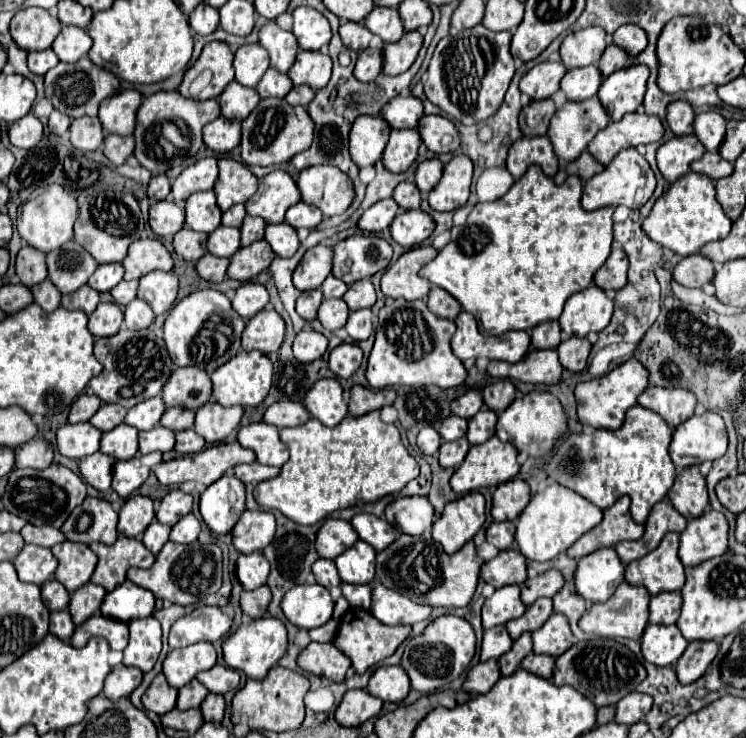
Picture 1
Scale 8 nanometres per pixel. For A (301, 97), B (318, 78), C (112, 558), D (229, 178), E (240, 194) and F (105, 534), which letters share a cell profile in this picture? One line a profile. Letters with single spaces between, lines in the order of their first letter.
A
B
C
D E
F

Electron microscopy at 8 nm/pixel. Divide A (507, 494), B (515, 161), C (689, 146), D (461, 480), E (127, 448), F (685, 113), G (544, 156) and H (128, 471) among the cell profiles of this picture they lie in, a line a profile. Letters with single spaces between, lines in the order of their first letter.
A
B G
C
D
E
F
H

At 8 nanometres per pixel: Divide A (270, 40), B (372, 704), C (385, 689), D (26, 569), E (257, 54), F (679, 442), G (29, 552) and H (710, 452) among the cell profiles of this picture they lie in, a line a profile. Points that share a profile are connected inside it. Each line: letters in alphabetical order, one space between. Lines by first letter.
A
B
C
D G
E
F H

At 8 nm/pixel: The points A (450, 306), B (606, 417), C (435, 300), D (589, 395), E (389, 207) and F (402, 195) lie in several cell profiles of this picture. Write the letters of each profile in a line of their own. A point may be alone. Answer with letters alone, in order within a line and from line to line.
A C
B D
E
F

